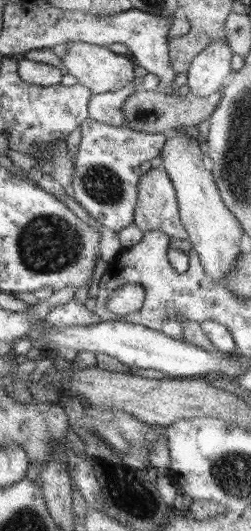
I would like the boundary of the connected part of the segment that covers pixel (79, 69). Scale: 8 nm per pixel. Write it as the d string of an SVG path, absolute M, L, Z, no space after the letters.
M75 42L73 44L61 44L51 48L53 52L61 59L64 68L64 74L74 76L79 83L91 89L92 94L103 94L105 92L115 92L123 87L129 87L129 83L133 83L136 78L134 74L135 63L130 55L119 55L111 52L110 47L100 47L93 44L85 44L83 42Z

